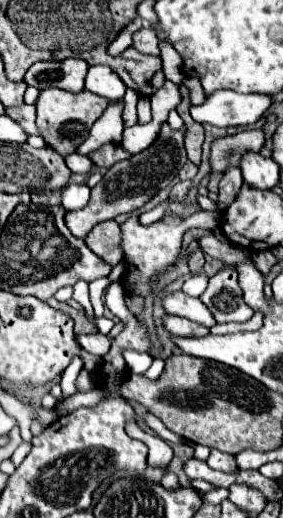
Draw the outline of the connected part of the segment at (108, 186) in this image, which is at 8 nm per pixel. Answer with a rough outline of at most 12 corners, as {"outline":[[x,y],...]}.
{"outline":[[161,125],[145,151],[115,163],[65,223],[93,225],[143,207],[187,163],[185,127]]}

